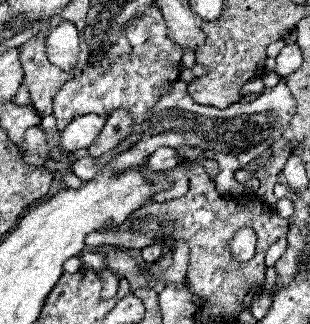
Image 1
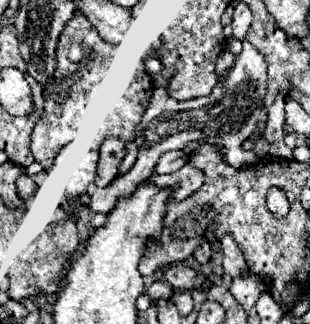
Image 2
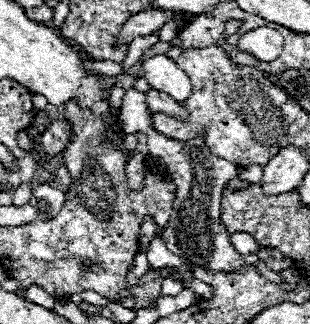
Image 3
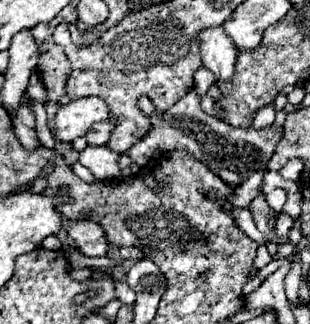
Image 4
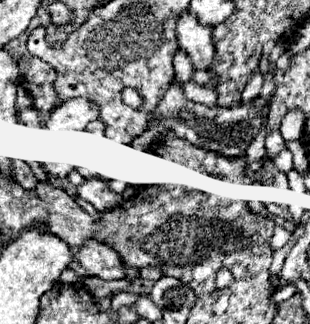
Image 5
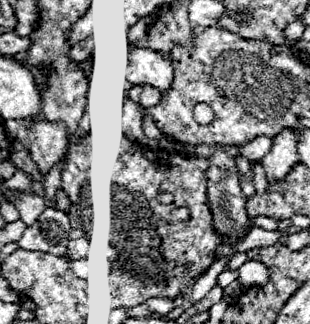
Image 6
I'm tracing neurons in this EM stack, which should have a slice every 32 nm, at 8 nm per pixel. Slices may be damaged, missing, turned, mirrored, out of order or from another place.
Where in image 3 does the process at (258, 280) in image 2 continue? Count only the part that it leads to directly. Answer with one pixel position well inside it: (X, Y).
(23, 195)

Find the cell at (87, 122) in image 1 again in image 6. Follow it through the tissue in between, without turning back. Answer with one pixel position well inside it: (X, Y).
(138, 67)

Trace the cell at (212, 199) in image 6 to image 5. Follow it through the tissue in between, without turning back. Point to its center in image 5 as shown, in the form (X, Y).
(229, 132)

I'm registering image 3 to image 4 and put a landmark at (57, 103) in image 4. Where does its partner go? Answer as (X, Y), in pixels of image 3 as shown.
(168, 49)

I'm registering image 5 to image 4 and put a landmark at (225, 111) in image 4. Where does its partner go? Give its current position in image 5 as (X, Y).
(212, 92)

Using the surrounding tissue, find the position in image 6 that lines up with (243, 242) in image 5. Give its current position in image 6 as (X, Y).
(144, 273)

